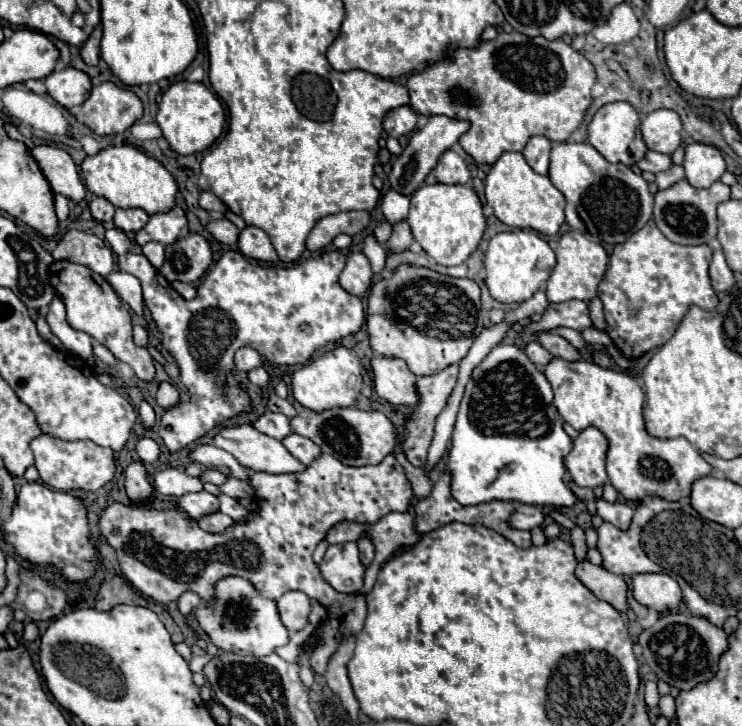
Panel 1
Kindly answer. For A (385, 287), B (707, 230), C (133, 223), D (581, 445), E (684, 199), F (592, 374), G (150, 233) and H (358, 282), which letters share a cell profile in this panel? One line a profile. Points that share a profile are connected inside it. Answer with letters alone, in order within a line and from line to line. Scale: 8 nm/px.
A
B E
C
D
F
G
H

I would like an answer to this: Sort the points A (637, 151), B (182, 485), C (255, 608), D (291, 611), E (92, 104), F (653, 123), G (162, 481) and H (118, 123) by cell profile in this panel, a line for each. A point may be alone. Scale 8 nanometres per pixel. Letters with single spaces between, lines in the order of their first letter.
A
B G
C
D
E H
F

